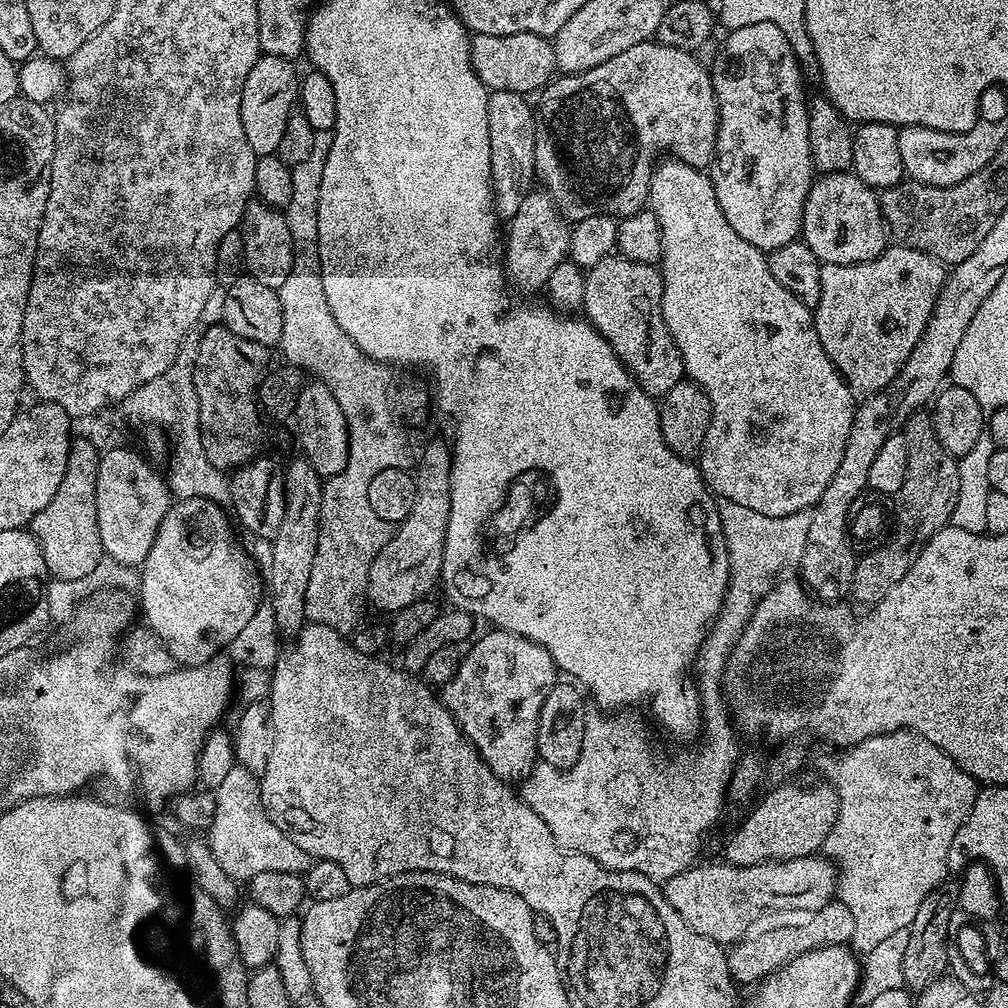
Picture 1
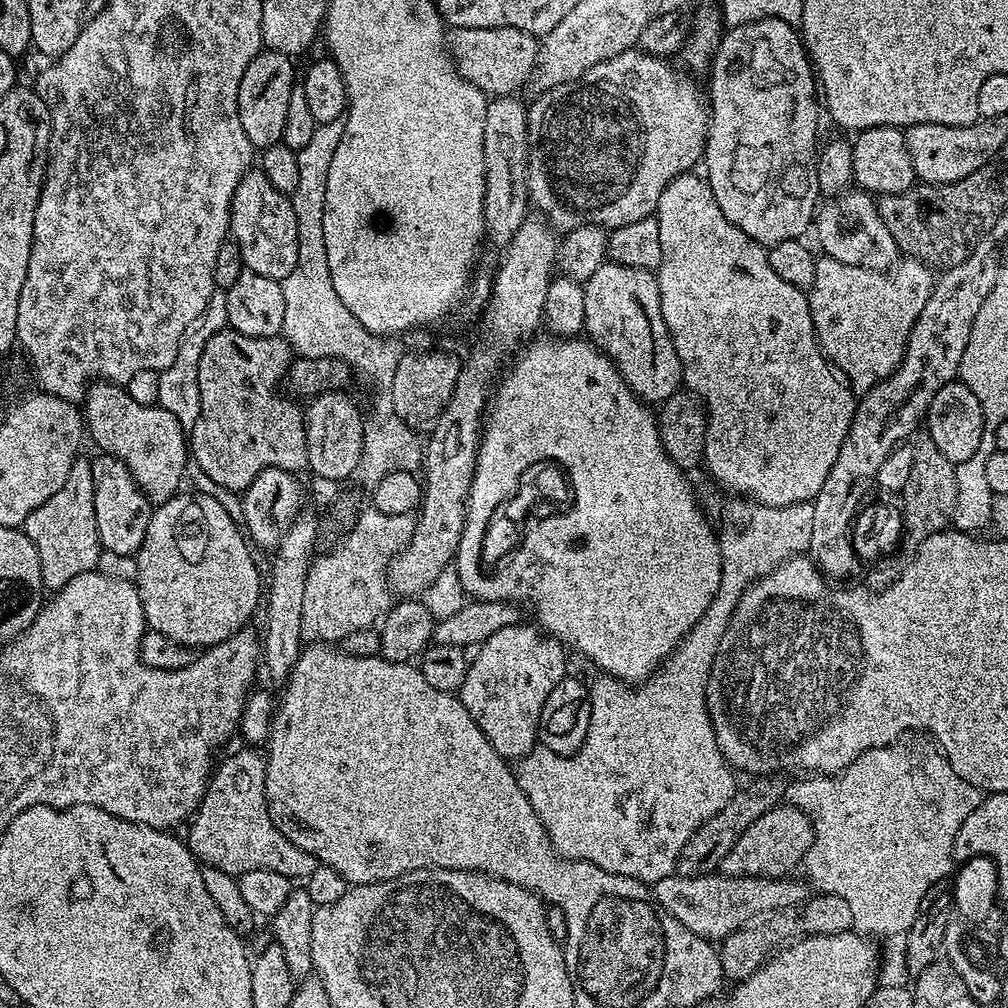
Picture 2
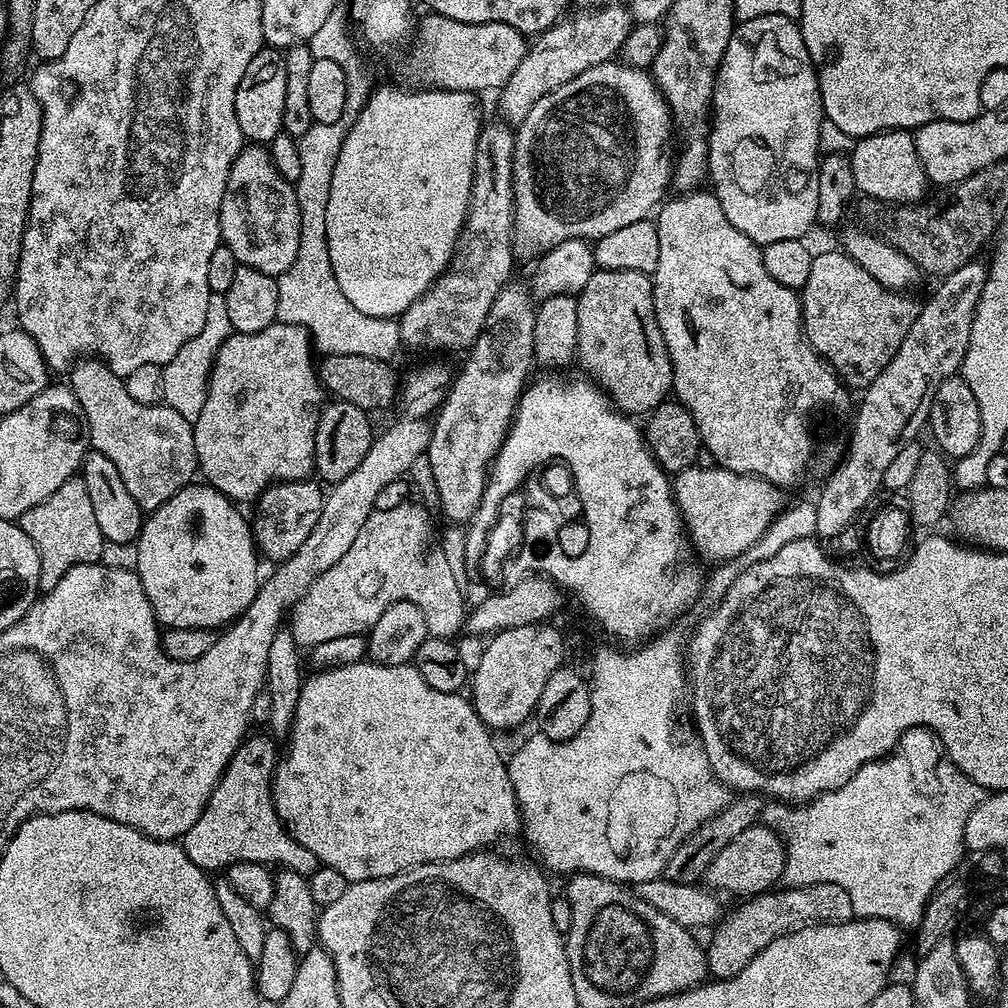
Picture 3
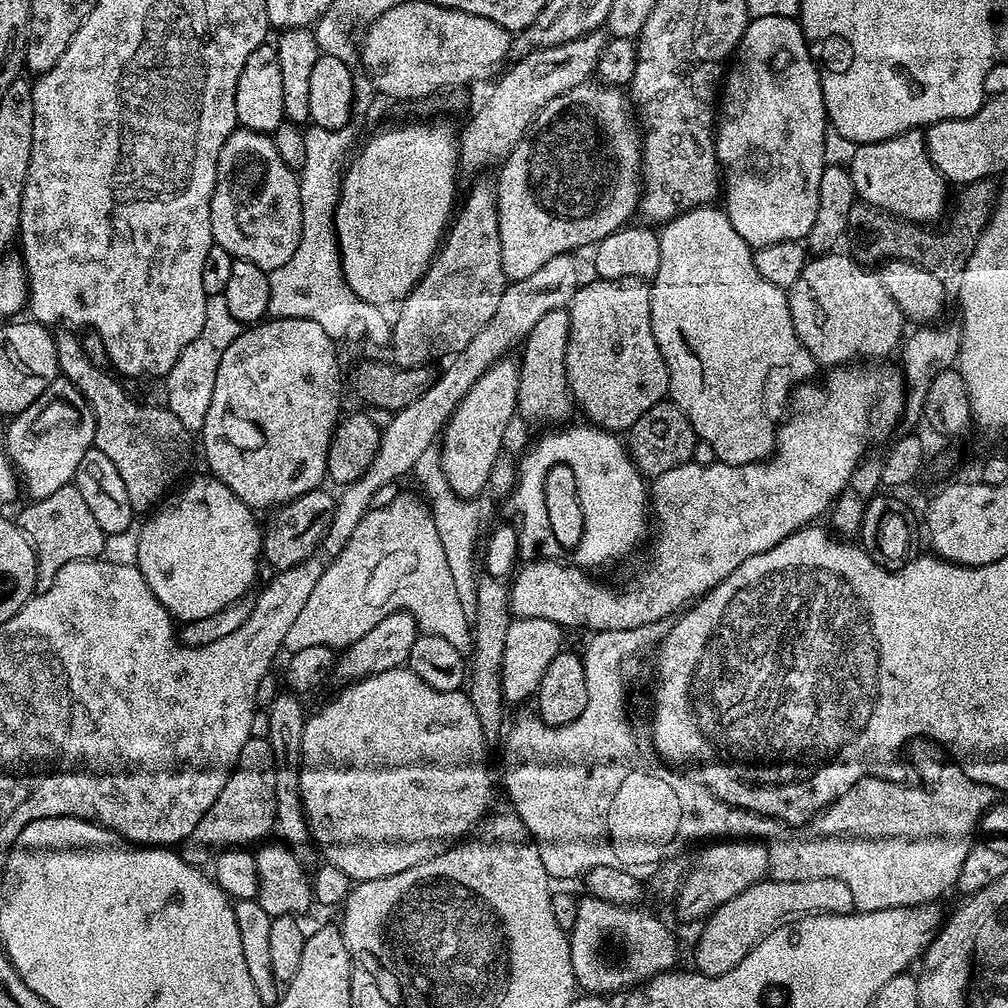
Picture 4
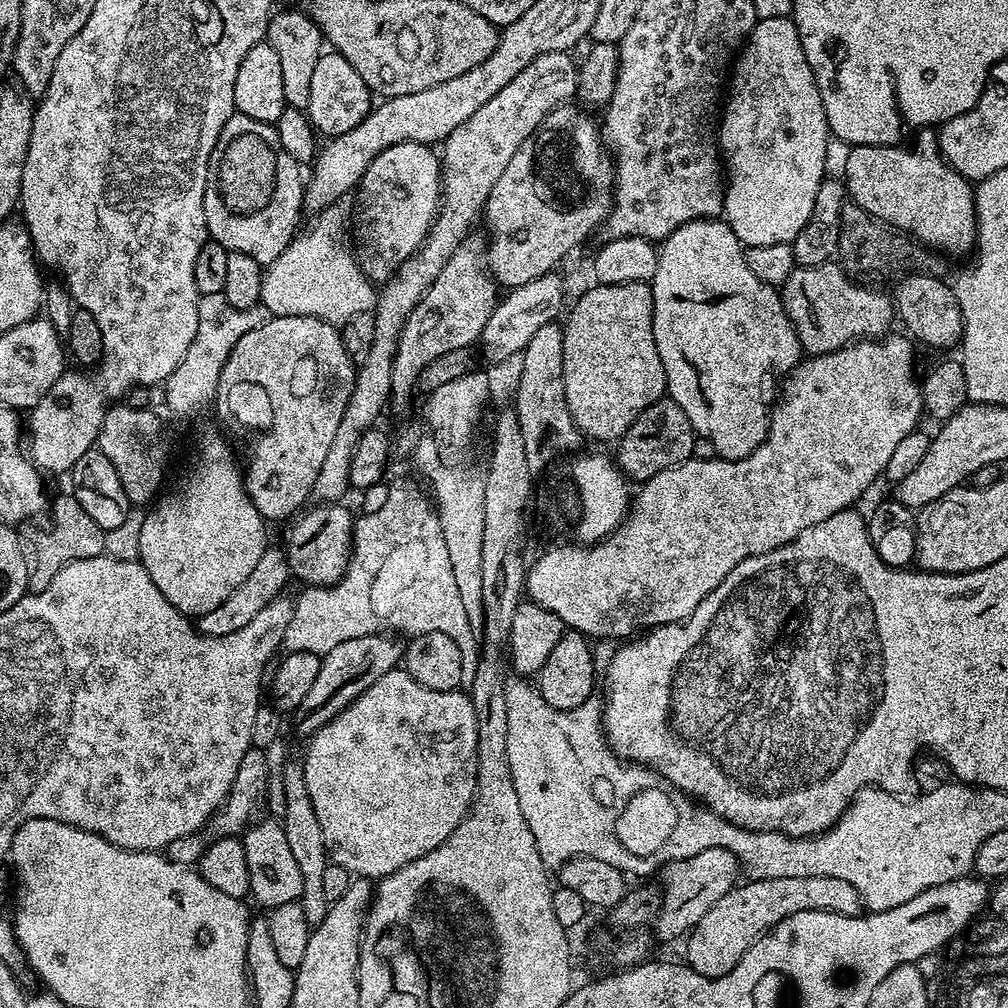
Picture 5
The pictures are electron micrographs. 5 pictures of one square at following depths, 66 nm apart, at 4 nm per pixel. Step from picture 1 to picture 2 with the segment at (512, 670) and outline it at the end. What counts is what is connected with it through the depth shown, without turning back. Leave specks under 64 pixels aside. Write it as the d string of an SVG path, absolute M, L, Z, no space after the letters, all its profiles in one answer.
M511 624L490 634L475 649L476 656L474 652L458 693L462 706L470 710L470 718L478 722L478 730L486 734L490 746L509 762L519 761L537 747L542 706L546 706L550 690L569 671L564 661L565 645L529 624Z

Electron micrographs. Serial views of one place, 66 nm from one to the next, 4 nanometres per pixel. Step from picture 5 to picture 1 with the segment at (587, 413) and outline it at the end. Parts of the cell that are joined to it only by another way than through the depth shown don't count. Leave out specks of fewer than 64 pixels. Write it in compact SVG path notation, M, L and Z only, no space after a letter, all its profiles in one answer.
M613 254L586 272L583 315L610 342L628 371L653 398L662 398L686 373L682 354L662 314L664 278L655 264L643 264Z

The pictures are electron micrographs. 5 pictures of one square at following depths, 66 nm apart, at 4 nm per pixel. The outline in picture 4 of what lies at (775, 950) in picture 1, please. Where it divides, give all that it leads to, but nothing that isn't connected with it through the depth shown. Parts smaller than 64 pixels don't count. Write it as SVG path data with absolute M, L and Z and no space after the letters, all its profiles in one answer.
M765 878L730 898L730 902L718 906L703 921L704 929L696 940L695 971L702 976L721 976L734 970L734 966L738 966L738 962L742 962L742 958L746 958L746 954L750 954L750 950L754 950L754 946L780 924L813 914L837 916L855 908L854 894L850 894L838 878L810 878L806 882Z

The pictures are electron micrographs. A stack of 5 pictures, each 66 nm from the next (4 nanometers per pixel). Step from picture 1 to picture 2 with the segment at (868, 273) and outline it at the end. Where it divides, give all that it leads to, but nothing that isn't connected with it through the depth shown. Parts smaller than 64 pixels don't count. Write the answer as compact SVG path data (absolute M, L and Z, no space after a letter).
M826 255L817 259L814 282L806 292L810 318L816 331L816 342L832 367L848 381L853 393L868 392L900 365L906 342L910 338L910 330L914 330L918 314L922 314L926 307L926 298L930 298L933 283L933 269L922 261L911 258L897 260L887 272L866 270L862 266L846 266L846 262L838 262Z

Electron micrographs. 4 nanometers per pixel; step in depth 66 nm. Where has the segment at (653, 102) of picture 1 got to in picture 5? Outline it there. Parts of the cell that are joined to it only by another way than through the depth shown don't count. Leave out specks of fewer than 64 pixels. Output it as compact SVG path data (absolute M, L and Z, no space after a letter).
M569 102L559 104L554 111L546 114L544 120L534 130L532 134L518 147L517 153L514 154L510 162L507 163L506 170L499 175L498 182L495 182L493 189L490 190L488 201L484 204L482 213L482 223L488 227L486 231L486 259L488 262L488 271L492 274L492 279L497 285L503 286L505 289L511 290L518 286L523 286L526 282L532 282L539 276L545 276L557 267L563 256L568 256L592 231L599 229L603 225L604 219L612 213L612 201L614 199L614 164L610 159L609 153L604 147L604 141L601 137L597 121L592 121L592 116L583 107L575 108L575 103Z

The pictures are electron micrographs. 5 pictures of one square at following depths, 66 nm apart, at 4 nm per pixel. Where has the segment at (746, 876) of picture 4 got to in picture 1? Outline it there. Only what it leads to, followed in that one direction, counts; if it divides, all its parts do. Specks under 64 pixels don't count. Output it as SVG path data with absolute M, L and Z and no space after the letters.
M827 783L817 792L805 792L802 787L782 784L773 787L764 801L740 824L740 829L728 840L723 859L734 866L758 866L778 860L793 860L817 855L838 818L840 799Z

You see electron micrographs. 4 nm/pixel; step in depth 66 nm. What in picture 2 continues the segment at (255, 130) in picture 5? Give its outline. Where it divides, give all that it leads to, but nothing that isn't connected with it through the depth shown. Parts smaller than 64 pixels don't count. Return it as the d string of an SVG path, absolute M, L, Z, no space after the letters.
M250 170L244 176L242 182L238 184L238 190L235 191L235 196L231 202L229 233L239 246L239 252L242 254L247 271L260 274L264 278L274 278L283 282L289 276L291 270L294 270L294 266L297 265L298 226L292 199L287 193L273 186L264 173L259 170Z

